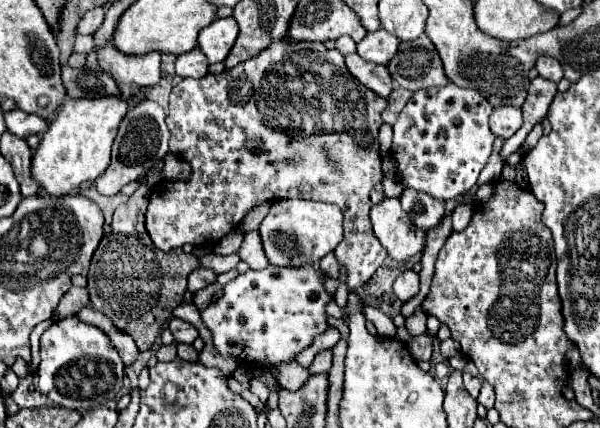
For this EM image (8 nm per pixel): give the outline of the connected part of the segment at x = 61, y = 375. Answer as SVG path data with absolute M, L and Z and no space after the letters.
M76 315L54 321L40 337L42 361L38 365L38 391L54 405L88 411L112 401L122 389L124 363L104 331L80 321Z

